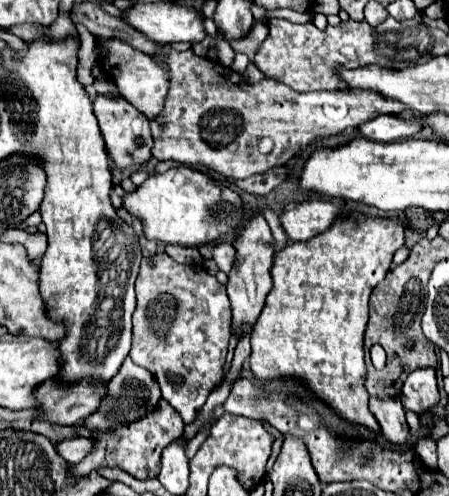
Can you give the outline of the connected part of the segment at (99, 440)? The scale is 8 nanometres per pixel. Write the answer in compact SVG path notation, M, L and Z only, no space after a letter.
M161 398L159 406L155 406L155 410L151 414L145 414L143 418L139 418L127 426L117 426L115 430L105 430L101 434L93 434L95 446L83 462L73 466L73 476L83 478L83 474L87 476L89 472L97 470L99 466L117 466L139 480L157 478L163 448L181 436L183 426L185 424L183 424L179 412L175 408L171 408L171 404L165 398Z

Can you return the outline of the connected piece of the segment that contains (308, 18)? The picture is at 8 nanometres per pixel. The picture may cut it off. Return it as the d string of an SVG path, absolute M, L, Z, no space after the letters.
M278 9L273 11L267 11L267 18L282 18L296 24L311 23L313 15L306 12L300 13L291 9Z

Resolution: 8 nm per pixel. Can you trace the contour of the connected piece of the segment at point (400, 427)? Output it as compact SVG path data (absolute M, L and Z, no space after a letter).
M369 398L369 410L381 426L381 432L393 444L405 444L409 426L405 422L405 408L399 398Z

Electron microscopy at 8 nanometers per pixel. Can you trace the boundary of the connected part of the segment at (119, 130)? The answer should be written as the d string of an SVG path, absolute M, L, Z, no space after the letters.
M97 96L93 102L93 108L99 120L99 128L105 138L105 150L113 162L113 168L137 170L141 164L145 164L151 158L153 138L151 138L149 122L141 112L137 112L123 98L109 98L109 96Z

